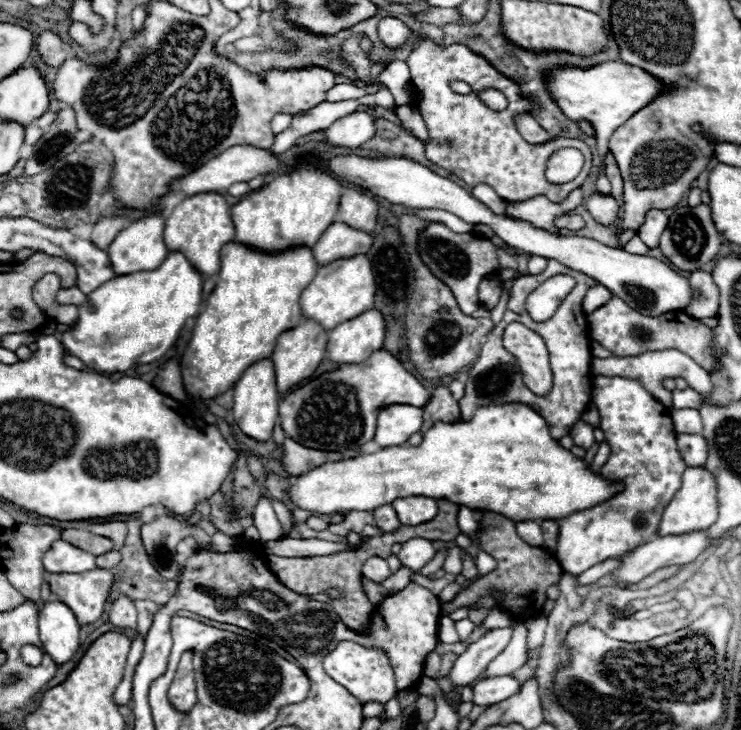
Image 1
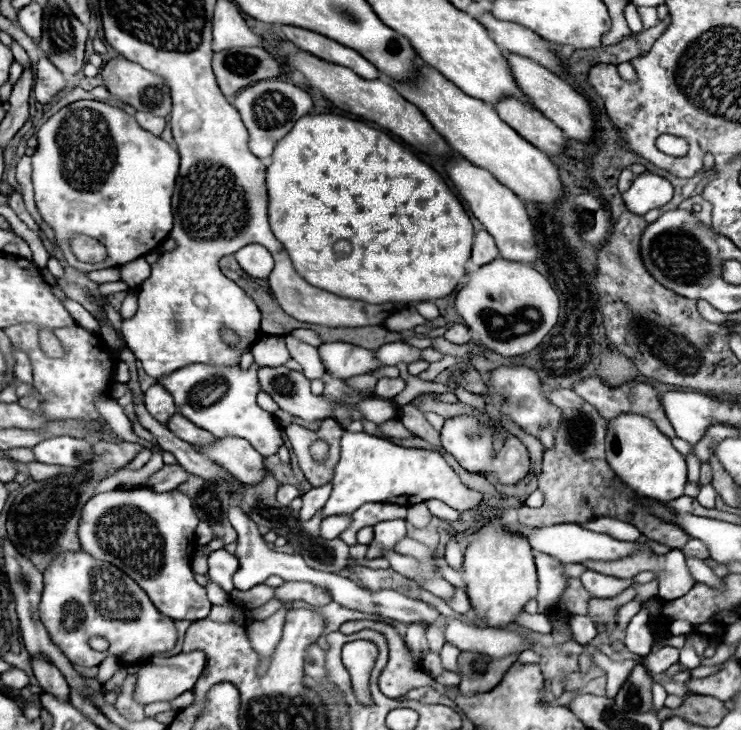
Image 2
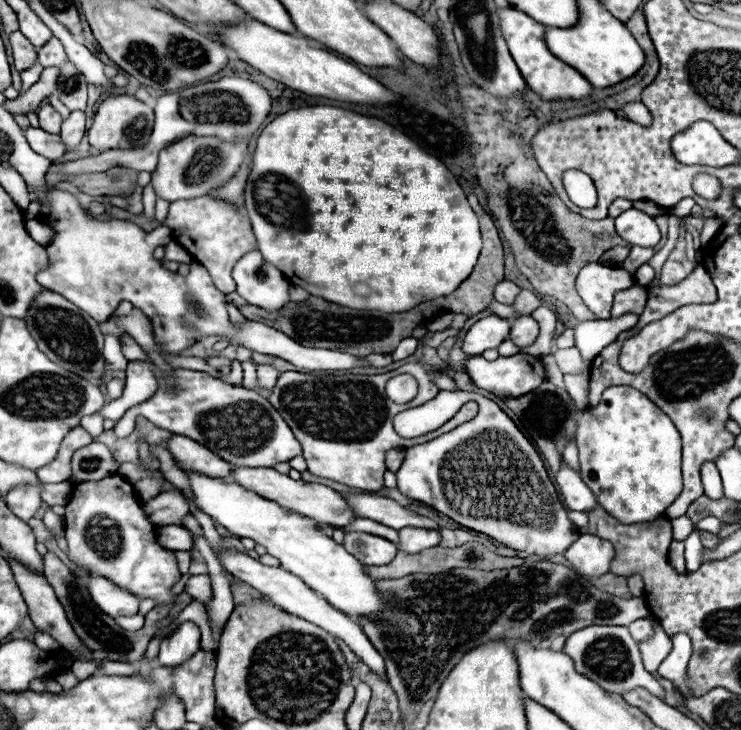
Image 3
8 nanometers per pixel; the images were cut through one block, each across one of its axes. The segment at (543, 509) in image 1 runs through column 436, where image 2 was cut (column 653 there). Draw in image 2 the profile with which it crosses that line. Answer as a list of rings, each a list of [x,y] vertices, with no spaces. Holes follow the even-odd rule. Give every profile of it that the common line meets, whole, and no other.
[[[620,414],[616,418],[612,418],[608,422],[606,428],[606,460],[612,468],[612,472],[634,492],[638,492],[640,496],[648,496],[652,500],[660,500],[660,502],[668,502],[668,500],[676,500],[684,494],[684,484],[686,484],[686,462],[682,458],[682,454],[678,450],[674,450],[672,442],[668,436],[660,434],[660,430],[654,426],[654,422],[650,418],[642,418],[640,414]]]

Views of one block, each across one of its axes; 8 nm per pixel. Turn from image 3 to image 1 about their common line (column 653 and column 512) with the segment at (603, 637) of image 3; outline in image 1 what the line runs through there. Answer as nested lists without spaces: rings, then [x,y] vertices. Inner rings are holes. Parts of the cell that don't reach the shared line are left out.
[[[506,674],[506,676],[492,676],[492,678],[478,678],[472,686],[474,690],[474,704],[478,706],[490,706],[496,702],[502,702],[504,698],[510,698],[520,688],[520,682]]]

